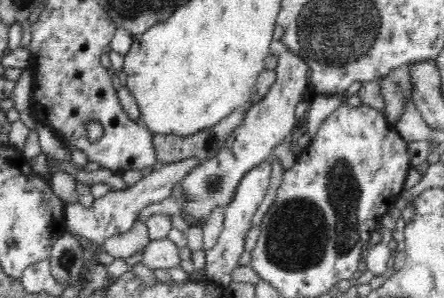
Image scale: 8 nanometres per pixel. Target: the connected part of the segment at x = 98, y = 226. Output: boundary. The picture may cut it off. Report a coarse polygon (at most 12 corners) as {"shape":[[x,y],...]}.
{"shape":[[197,157],[162,165],[88,208],[65,208],[65,231],[95,245],[171,197]]}

